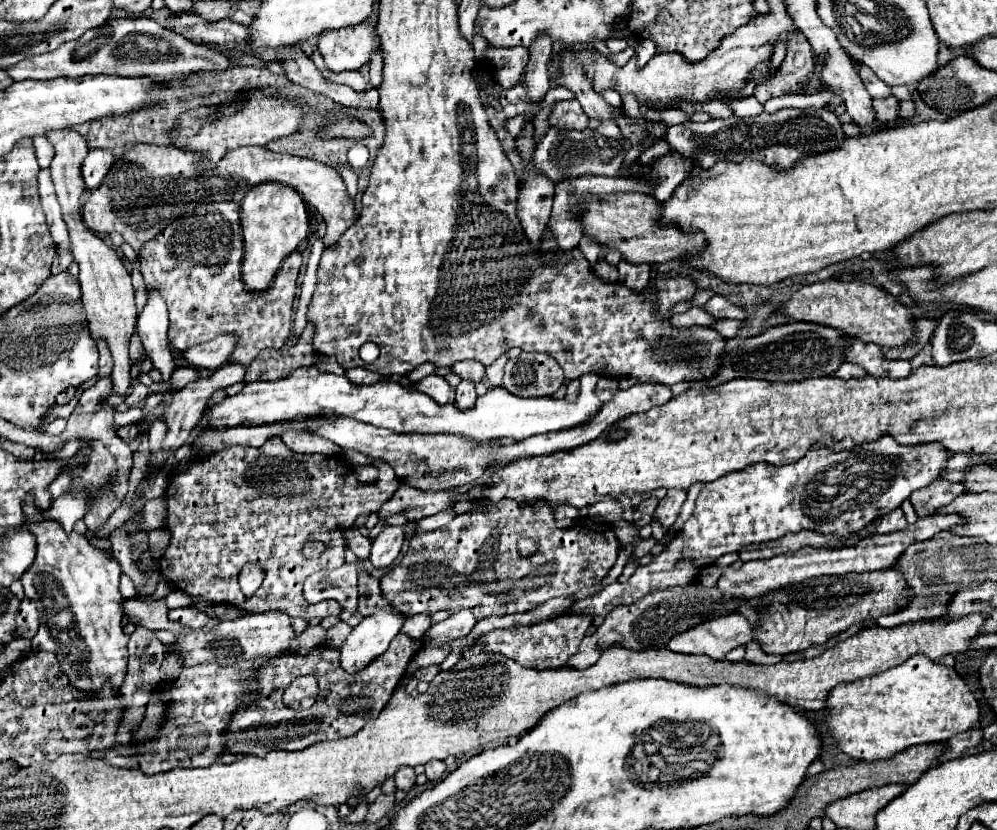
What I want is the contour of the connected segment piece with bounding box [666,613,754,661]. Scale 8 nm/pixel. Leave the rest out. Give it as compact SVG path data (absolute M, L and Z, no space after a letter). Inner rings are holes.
M730 613L706 623L700 623L698 627L692 627L690 631L684 631L682 635L674 635L666 647L674 653L690 653L690 655L708 655L710 659L722 661L728 651L746 645L754 635L752 623L740 615Z

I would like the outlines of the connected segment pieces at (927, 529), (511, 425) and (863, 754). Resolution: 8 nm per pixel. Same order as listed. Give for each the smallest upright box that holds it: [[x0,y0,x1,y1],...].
[[716,513,966,599],[208,365,602,441],[824,655,980,761]]

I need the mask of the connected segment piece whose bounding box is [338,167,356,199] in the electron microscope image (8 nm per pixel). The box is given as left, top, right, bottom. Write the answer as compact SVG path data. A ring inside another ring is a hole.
M338 167L338 171L342 175L350 198L354 199L356 197L356 175L354 175L354 171L346 169L346 167Z

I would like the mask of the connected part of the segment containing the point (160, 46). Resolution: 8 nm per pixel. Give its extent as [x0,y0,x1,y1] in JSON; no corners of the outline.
[8,17,230,81]

